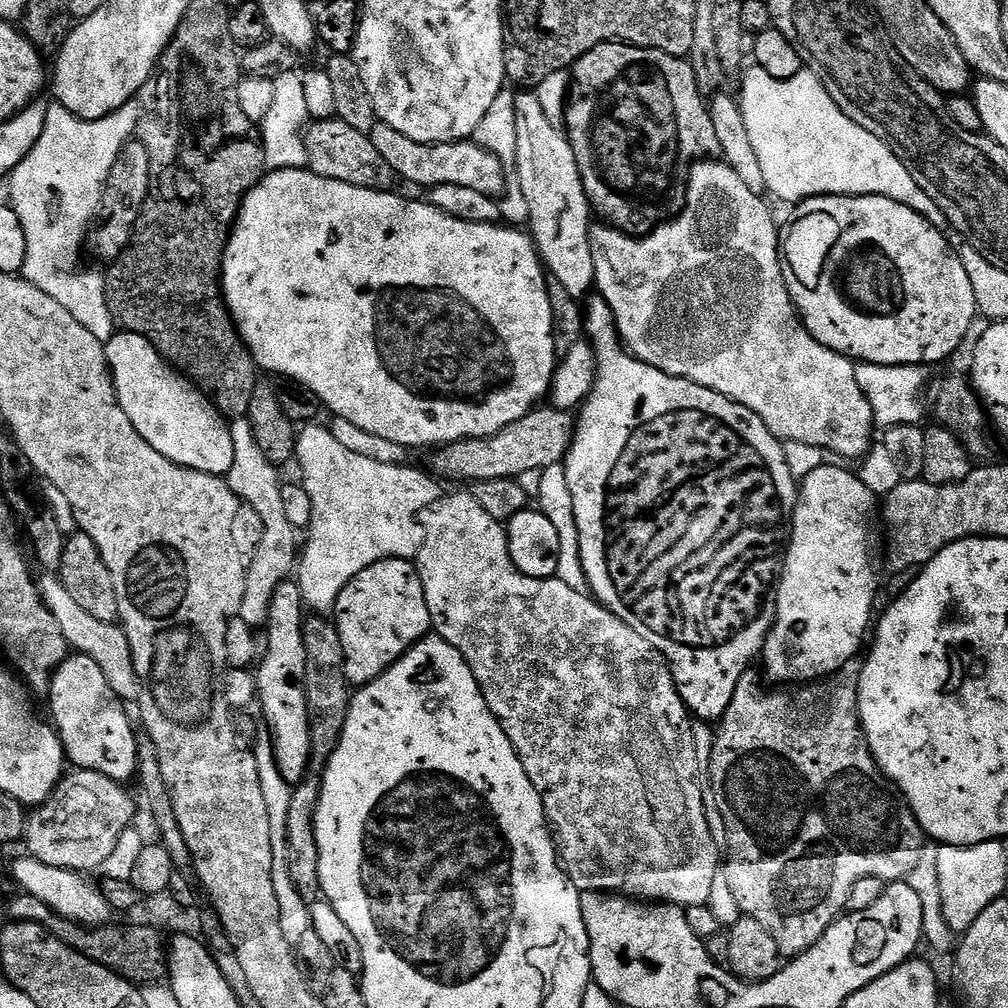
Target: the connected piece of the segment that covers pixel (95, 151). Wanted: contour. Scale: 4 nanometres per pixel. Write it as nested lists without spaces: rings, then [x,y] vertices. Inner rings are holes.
[[[136,100],[98,121],[84,121],[63,103],[53,103],[46,114],[42,136],[6,180],[12,195],[10,206],[18,214],[18,222],[22,222],[26,234],[24,279],[50,294],[94,338],[105,342],[114,334],[106,290],[100,282],[84,284],[76,267],[80,264],[79,252],[85,251],[89,231],[100,211],[110,170],[114,170],[114,162],[118,162],[118,154],[122,154],[128,141],[137,135],[141,115]]]

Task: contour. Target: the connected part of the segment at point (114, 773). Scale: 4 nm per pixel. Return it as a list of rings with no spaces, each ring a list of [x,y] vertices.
[[[72,654],[63,660],[52,675],[51,696],[51,719],[64,743],[65,757],[71,763],[73,760],[77,769],[101,772],[121,782],[128,782],[131,776],[133,779],[137,775],[138,735],[132,729],[132,720],[124,709],[127,708],[125,701],[110,690],[110,682],[106,682],[106,674],[102,674],[94,658]]]

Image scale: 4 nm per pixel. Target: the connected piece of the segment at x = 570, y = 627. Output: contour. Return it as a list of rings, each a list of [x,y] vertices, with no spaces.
[[[471,491],[456,492],[453,496],[441,495],[420,512],[420,524],[424,527],[424,541],[414,563],[420,572],[435,635],[450,642],[450,646],[454,646],[454,650],[466,658],[490,710],[498,718],[502,730],[506,730],[506,738],[510,738],[530,782],[534,782],[534,790],[538,790],[542,798],[549,825],[554,829],[554,843],[559,859],[572,885],[581,892],[607,892],[639,898],[644,902],[679,904],[685,909],[707,904],[710,890],[714,890],[714,878],[722,868],[722,848],[718,840],[716,845],[712,837],[708,812],[704,809],[706,792],[700,789],[701,773],[698,770],[698,758],[694,754],[694,720],[676,692],[676,683],[667,660],[655,652],[650,642],[642,638],[642,634],[634,634],[626,622],[619,620],[609,608],[603,608],[599,600],[591,595],[570,590],[570,586],[566,586],[566,582],[559,578],[539,580],[518,571],[510,558],[505,525],[490,518],[490,514],[482,510],[482,505],[474,499]]]

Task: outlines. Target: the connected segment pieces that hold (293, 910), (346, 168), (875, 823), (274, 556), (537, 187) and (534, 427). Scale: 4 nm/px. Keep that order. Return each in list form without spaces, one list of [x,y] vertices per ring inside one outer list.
[[[264,734],[259,737],[255,745],[254,755],[258,766],[258,782],[262,782],[262,798],[266,798],[266,814],[270,814],[270,846],[272,847],[272,877],[274,878],[274,894],[278,894],[278,914],[282,922],[282,934],[286,936],[286,942],[298,946],[306,930],[312,928],[312,913],[300,891],[294,886],[290,878],[290,866],[288,865],[288,835],[286,834],[286,818],[290,814],[292,805],[293,785],[282,778],[278,770],[278,762],[274,758],[271,736]]]
[[[339,118],[331,120],[318,120],[309,123],[305,133],[306,154],[308,155],[307,167],[322,178],[330,178],[338,182],[346,182],[350,186],[369,188],[379,192],[395,192],[398,196],[404,196],[408,200],[419,200],[422,196],[420,185],[403,180],[378,154],[371,135],[366,132],[354,130],[354,126],[346,126]]]
[[[857,658],[843,664],[839,670],[823,680],[801,683],[799,686],[780,686],[777,692],[764,692],[760,685],[761,673],[747,670],[742,674],[738,686],[734,690],[734,698],[730,702],[726,714],[718,722],[714,735],[714,754],[710,758],[710,770],[707,779],[712,779],[710,800],[716,803],[720,811],[720,820],[724,823],[724,840],[726,845],[726,867],[722,875],[730,882],[730,890],[738,901],[741,913],[754,918],[754,922],[768,931],[770,938],[778,942],[781,953],[791,958],[801,956],[810,946],[814,946],[822,938],[822,934],[832,923],[840,919],[847,909],[850,890],[854,890],[854,882],[862,882],[862,878],[882,878],[886,882],[900,882],[907,878],[918,865],[926,837],[920,829],[920,823],[908,801],[896,791],[891,780],[881,772],[872,752],[868,749],[868,739],[864,736],[864,727],[860,724],[858,710],[858,686],[860,672],[864,668],[863,659]]]
[[[236,418],[230,424],[232,441],[234,442],[234,466],[230,466],[227,474],[230,490],[234,490],[236,497],[245,505],[248,504],[256,511],[264,533],[260,536],[260,545],[256,553],[250,556],[247,565],[246,594],[242,594],[242,606],[239,619],[247,622],[254,630],[260,630],[268,623],[270,602],[278,590],[278,586],[293,575],[298,564],[298,530],[286,518],[286,509],[282,507],[282,479],[277,465],[271,464],[258,447],[258,438],[254,438],[254,430],[247,418]]]
[[[524,90],[517,95],[514,102],[514,127],[518,134],[514,179],[526,198],[527,227],[532,243],[547,273],[562,282],[572,298],[583,301],[596,283],[594,254],[588,237],[594,224],[594,213],[588,203],[574,150],[567,135],[561,129],[550,126],[535,91]]]
[[[537,406],[518,418],[518,422],[510,422],[510,426],[498,430],[498,434],[493,436],[439,445],[431,453],[431,471],[440,478],[445,476],[448,480],[468,480],[472,484],[487,480],[516,480],[526,474],[526,470],[543,470],[563,464],[568,448],[572,445],[573,431],[572,412],[557,412],[551,406]]]

